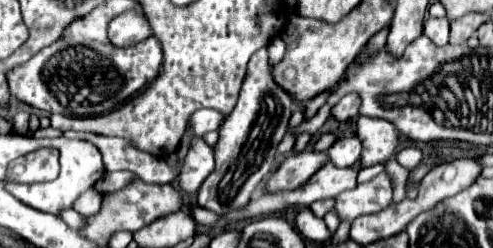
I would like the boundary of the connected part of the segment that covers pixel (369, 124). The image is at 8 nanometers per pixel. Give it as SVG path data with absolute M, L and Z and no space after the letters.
M360 115L356 121L356 135L362 141L362 167L384 163L394 157L398 149L398 131L386 119Z

